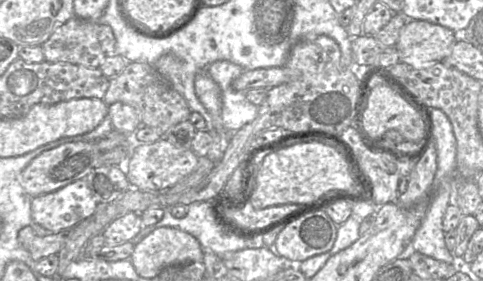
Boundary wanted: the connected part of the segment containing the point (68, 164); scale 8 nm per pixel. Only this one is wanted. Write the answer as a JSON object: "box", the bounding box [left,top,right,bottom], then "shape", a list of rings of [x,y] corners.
{"box":[21,142,101,197],"shape":[[[91,142],[62,144],[34,158],[21,173],[21,185],[30,197],[53,192],[85,178],[92,170],[100,167],[100,155],[101,151]]]}

